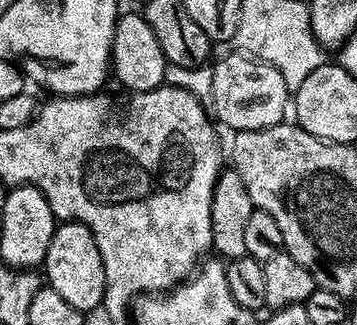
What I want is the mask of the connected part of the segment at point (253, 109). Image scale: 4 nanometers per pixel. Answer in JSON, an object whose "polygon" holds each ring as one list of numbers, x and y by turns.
{"polygon":[[227,53,224,56,224,59,216,58,212,66,213,87,209,107,214,118,231,127,232,132,269,129,284,122,286,115,283,114,289,111,289,88,278,69,246,53]]}

